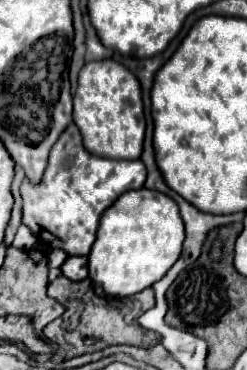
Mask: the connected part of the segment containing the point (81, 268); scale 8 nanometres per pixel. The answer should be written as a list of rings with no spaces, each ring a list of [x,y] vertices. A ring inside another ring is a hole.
[[[68,256],[60,270],[70,280],[84,280],[88,276],[88,260],[86,256]]]

